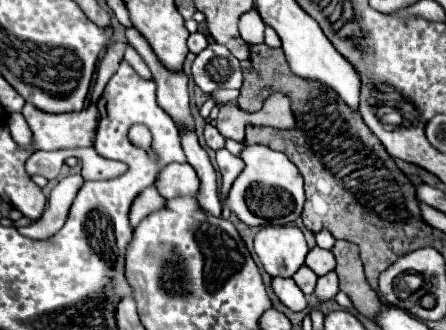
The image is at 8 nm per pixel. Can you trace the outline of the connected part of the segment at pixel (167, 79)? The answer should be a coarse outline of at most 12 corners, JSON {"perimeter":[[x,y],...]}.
{"perimeter":[[135,28],[127,40],[157,84],[159,106],[177,128],[193,128],[187,76],[165,70]]}

